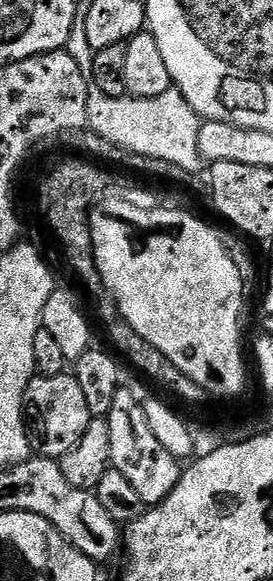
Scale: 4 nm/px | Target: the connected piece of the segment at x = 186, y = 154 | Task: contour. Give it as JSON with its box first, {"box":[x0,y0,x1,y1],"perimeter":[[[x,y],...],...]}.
{"box":[87,85,201,173],"perimeter":[[[92,85],[87,116],[92,131],[95,129],[105,141],[120,146],[128,155],[140,154],[169,160],[193,173],[201,170],[197,148],[201,119],[179,90],[172,88],[152,98],[110,98],[101,92],[101,88]]]}

